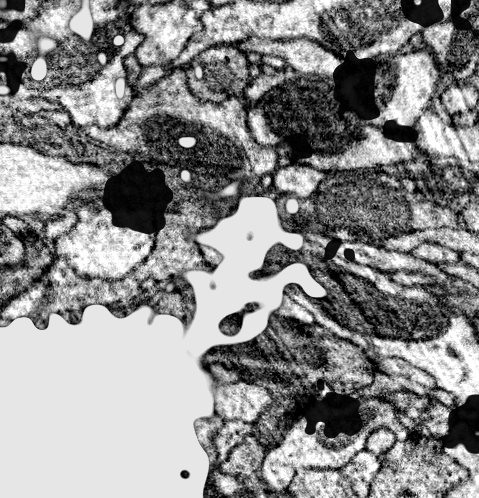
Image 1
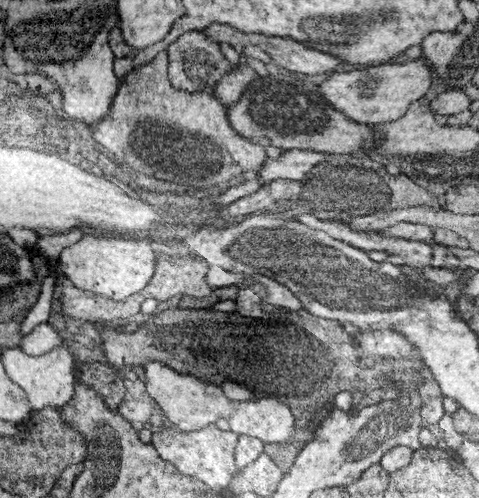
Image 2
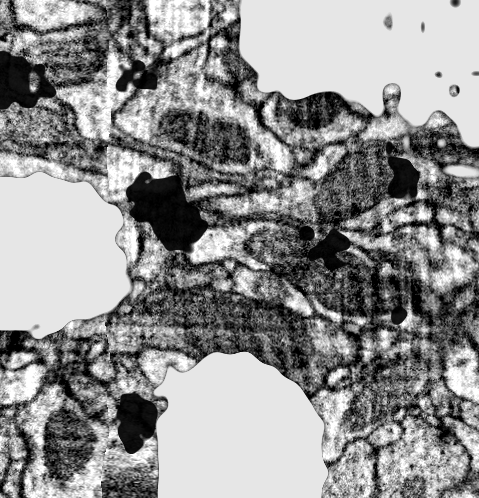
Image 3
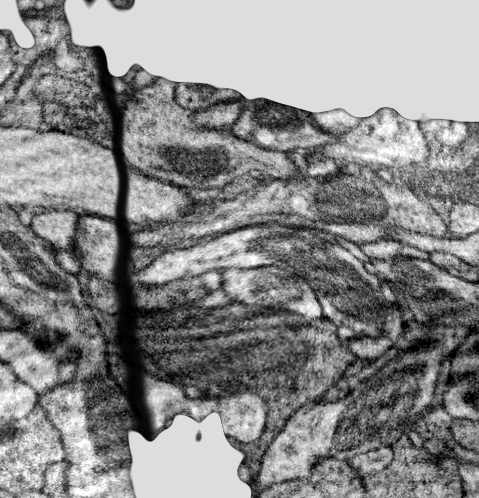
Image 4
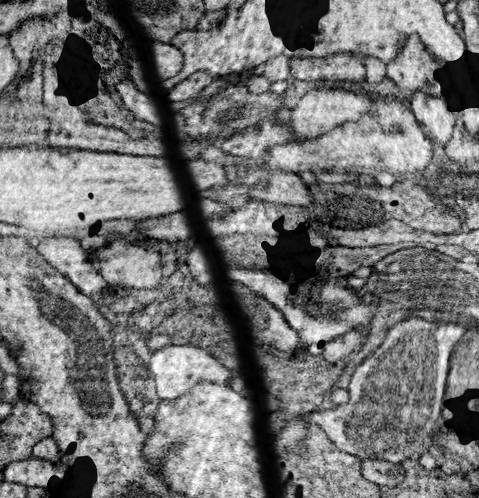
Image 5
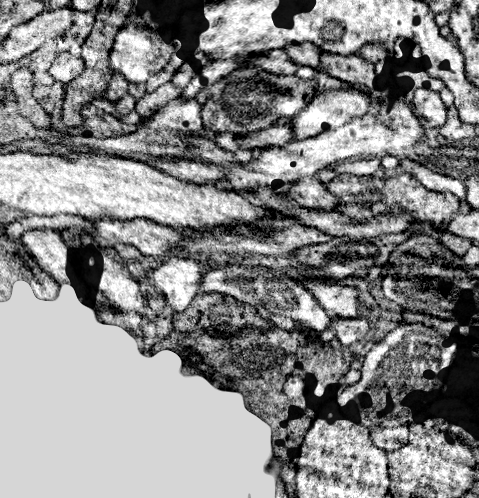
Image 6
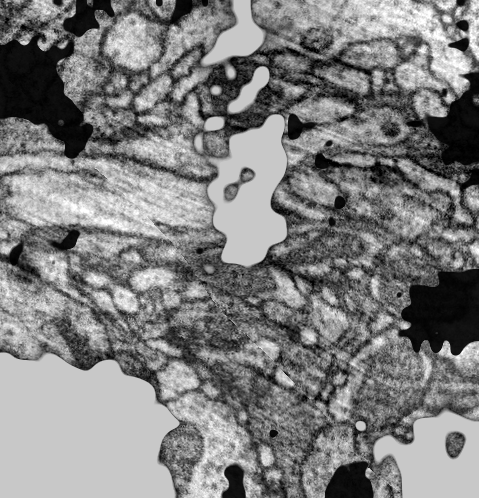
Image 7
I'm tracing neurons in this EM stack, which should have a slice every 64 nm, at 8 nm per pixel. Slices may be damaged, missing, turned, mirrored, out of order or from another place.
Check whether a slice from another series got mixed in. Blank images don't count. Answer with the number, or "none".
none

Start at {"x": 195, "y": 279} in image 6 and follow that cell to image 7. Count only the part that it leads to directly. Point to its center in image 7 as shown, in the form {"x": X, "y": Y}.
{"x": 165, "y": 278}

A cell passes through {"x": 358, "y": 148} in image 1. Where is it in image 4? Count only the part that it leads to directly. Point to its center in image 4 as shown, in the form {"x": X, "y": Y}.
{"x": 276, "y": 122}

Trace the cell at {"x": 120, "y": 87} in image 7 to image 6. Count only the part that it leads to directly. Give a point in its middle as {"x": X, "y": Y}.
{"x": 119, "y": 87}

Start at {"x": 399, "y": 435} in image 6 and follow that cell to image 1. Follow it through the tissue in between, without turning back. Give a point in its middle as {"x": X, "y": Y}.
{"x": 381, "y": 441}

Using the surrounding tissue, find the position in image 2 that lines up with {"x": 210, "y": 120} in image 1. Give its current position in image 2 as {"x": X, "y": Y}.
{"x": 187, "y": 115}

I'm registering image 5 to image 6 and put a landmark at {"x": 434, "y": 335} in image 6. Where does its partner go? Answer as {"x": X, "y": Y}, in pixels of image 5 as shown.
{"x": 428, "y": 329}

